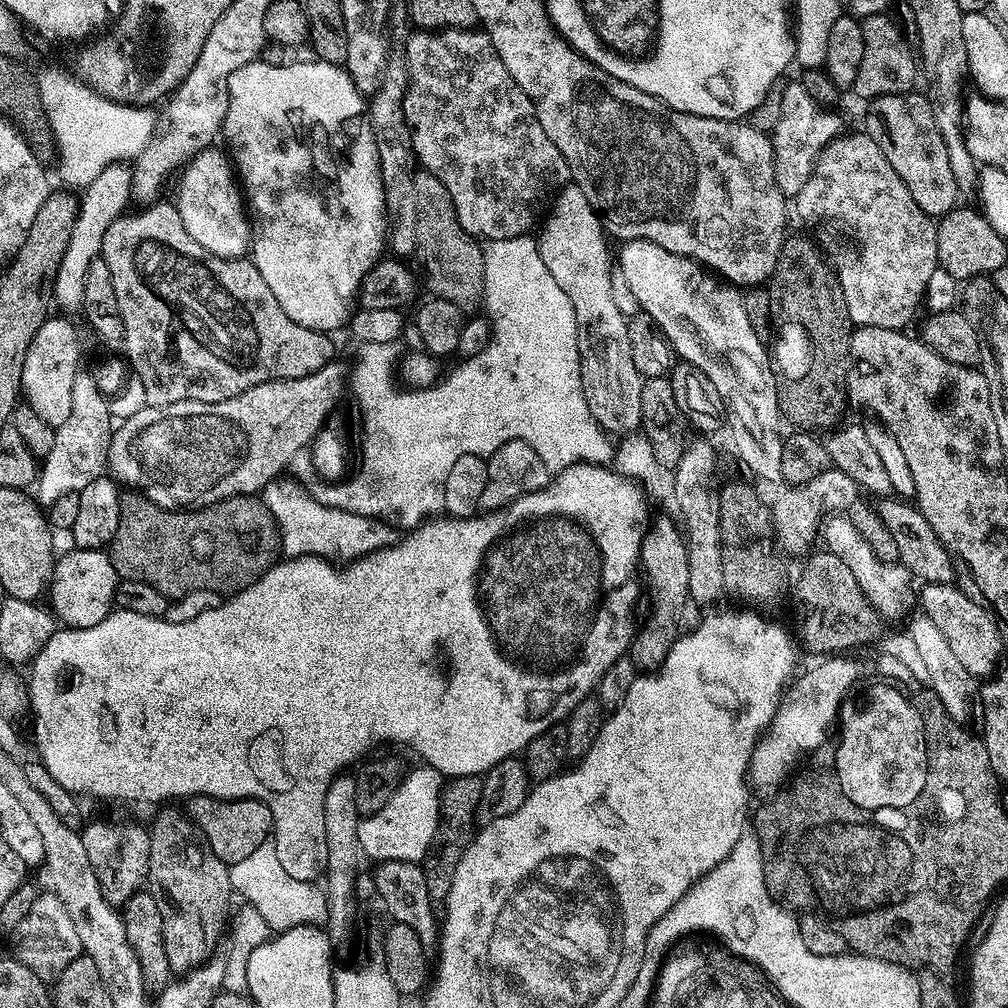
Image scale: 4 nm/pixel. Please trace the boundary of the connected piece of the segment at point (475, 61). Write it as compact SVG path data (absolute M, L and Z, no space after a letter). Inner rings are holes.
M442 28L439 30L416 30L413 36L404 44L404 64L406 69L406 90L404 96L404 116L408 123L408 133L411 136L411 151L415 159L420 159L419 167L430 174L434 174L438 181L442 182L449 194L450 202L456 211L458 222L462 230L466 231L472 237L479 238L481 241L505 240L515 236L529 235L532 227L541 223L542 217L549 211L550 205L558 192L569 183L570 173L568 163L562 158L558 146L546 138L546 130L542 130L542 122L538 122L534 106L530 98L510 78L510 70L502 66L502 58L498 58L498 50L490 42L490 38L483 30L470 28Z

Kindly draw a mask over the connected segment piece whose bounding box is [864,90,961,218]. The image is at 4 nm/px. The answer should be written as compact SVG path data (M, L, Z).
M913 90L903 94L886 94L871 101L868 113L864 116L867 135L878 142L878 150L894 166L894 174L902 178L906 190L918 202L927 216L939 218L957 207L956 196L961 190L954 182L954 170L950 170L950 154L946 154L946 144L938 126L934 122L932 101L927 95L919 96Z

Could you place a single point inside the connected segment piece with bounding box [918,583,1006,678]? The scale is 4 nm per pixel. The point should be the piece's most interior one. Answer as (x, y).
(970, 630)

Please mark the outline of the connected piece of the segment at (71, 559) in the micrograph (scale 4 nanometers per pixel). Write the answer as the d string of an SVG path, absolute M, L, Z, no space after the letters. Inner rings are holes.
M75 548L53 563L52 578L46 589L51 611L61 625L70 628L98 626L113 611L118 577L111 555L99 548Z

